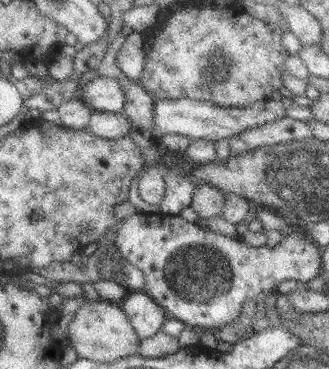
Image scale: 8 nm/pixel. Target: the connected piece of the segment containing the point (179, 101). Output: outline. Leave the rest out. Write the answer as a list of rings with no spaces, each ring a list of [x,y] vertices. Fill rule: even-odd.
[[[161,98],[154,101],[152,107],[153,130],[152,139],[156,140],[161,135],[182,135],[192,140],[207,139],[212,142],[221,138],[241,135],[242,131],[265,125],[269,121],[277,121],[285,117],[283,106],[277,100],[263,99],[247,105],[246,107],[221,109],[210,101],[197,101],[189,98]]]

